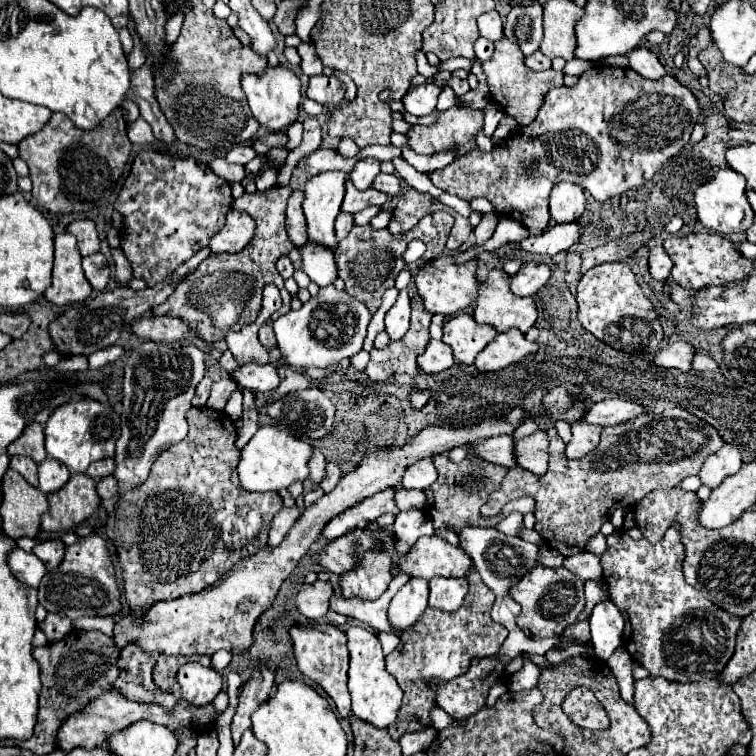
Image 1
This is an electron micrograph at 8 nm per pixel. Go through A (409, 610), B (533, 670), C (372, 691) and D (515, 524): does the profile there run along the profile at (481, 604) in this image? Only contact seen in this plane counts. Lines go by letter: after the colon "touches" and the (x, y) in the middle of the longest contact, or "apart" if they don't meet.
A: touches (415, 623)
B: apart
C: touches (399, 686)
D: apart

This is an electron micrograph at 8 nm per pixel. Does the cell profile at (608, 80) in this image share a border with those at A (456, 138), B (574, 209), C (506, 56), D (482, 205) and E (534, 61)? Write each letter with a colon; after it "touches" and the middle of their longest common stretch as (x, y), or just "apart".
A: touches (467, 153)
B: touches (553, 187)
C: touches (540, 106)
D: touches (490, 201)
E: apart

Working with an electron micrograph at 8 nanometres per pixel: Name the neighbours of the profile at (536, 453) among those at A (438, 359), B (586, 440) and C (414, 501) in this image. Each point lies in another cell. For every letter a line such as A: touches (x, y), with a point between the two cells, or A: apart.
A: apart
B: apart
C: apart

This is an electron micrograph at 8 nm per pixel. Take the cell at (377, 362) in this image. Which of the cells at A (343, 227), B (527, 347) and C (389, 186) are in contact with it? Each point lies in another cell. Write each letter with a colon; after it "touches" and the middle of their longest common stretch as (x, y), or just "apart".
A: apart
B: apart
C: apart

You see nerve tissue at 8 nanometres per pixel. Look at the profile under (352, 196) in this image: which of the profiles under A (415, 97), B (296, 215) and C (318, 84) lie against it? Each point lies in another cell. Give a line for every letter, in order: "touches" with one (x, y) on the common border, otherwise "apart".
A: apart
B: apart
C: apart

